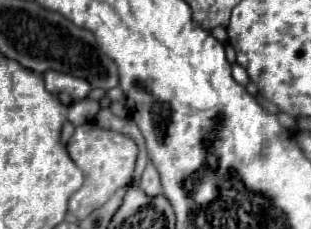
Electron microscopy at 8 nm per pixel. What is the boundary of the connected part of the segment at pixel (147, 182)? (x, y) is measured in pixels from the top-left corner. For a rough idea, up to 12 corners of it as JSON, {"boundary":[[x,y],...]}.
{"boundary":[[149,163],[141,177],[141,189],[147,195],[163,193],[159,173]]}

